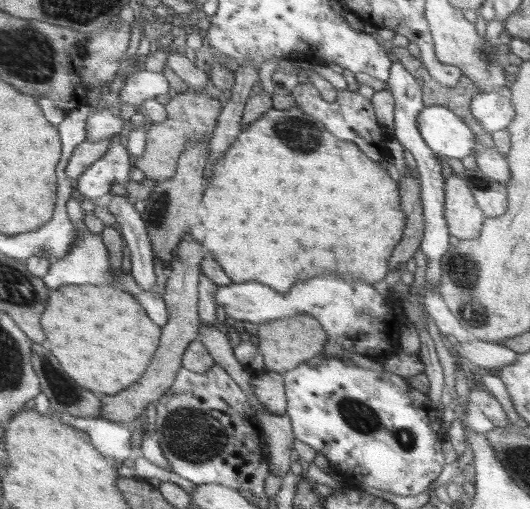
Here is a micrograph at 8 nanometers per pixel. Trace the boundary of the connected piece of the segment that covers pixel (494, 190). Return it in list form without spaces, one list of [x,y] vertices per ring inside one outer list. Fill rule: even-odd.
[[[477,167],[465,169],[460,175],[468,180],[469,190],[479,208],[485,212],[485,216],[503,216],[508,212],[508,191],[505,184],[483,174]]]

